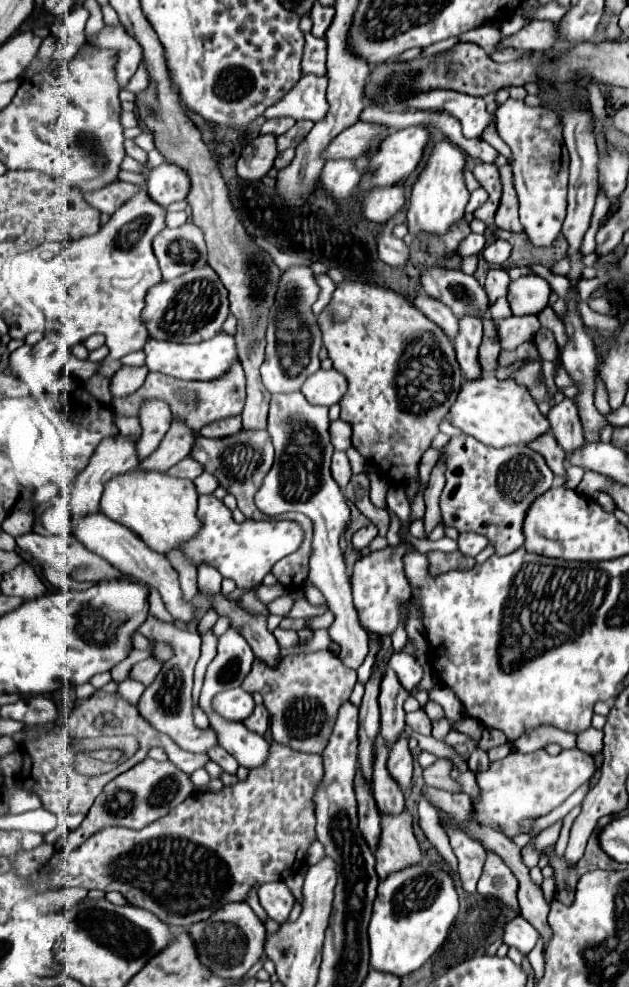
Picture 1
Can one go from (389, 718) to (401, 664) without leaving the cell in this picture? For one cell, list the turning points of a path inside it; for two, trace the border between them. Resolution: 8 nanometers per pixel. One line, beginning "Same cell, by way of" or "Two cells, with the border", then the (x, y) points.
Two cells, with the border (387, 667), (390, 667), (395, 672), (395, 675), (398, 677), (398, 680), (400, 681), (400, 684), (402, 684), (402, 686), (409, 692)

